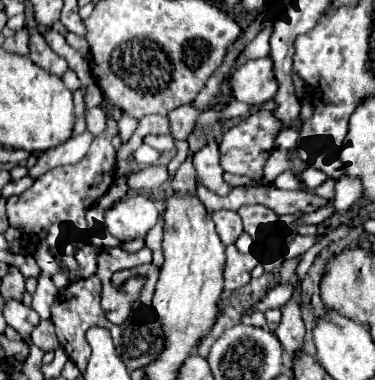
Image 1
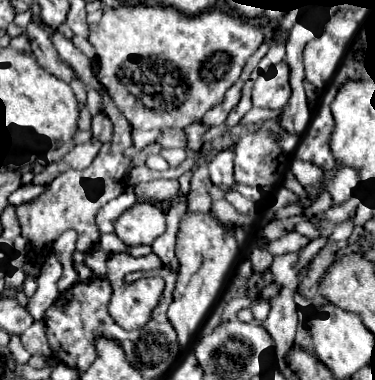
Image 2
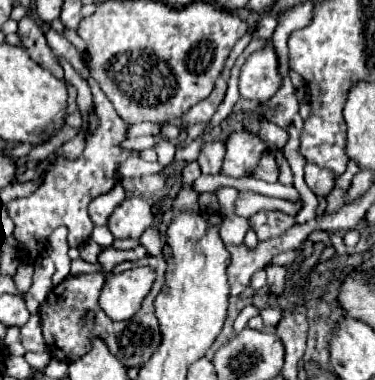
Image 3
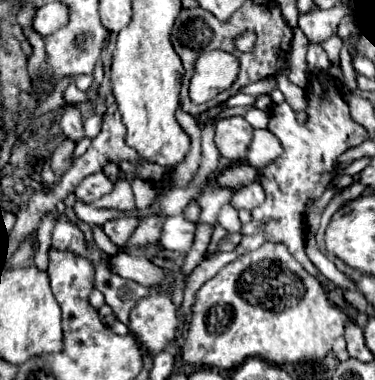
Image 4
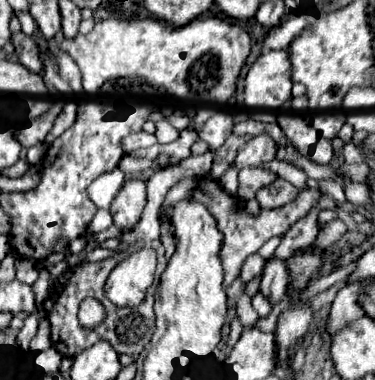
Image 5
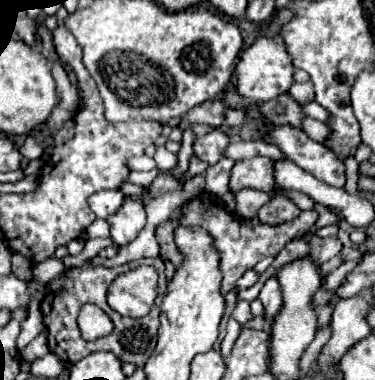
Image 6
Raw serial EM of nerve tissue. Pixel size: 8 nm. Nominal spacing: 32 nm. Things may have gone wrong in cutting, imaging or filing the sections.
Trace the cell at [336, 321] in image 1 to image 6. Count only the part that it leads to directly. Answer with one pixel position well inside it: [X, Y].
[369, 371]

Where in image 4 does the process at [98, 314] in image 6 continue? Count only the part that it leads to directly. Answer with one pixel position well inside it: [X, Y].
[244, 41]

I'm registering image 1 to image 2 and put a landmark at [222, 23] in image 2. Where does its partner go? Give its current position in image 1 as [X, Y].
[201, 10]

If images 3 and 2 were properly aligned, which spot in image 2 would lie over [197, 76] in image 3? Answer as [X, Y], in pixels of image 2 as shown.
[211, 85]

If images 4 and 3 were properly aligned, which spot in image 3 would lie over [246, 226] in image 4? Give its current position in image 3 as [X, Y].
[152, 145]

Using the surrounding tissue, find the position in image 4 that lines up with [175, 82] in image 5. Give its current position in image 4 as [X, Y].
[244, 309]

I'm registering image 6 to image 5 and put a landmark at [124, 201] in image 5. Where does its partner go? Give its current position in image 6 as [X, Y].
[122, 217]

